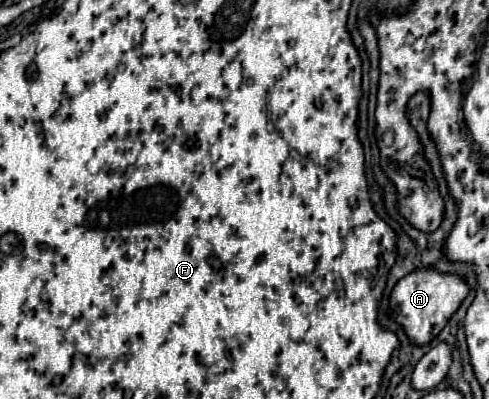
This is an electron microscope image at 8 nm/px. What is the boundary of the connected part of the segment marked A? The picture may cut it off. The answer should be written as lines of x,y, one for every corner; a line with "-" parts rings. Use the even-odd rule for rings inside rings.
415,269
405,275
389,295
389,315
399,323
413,345
427,345
447,325
449,317
459,309
469,293
469,285
457,275
443,275
433,269

